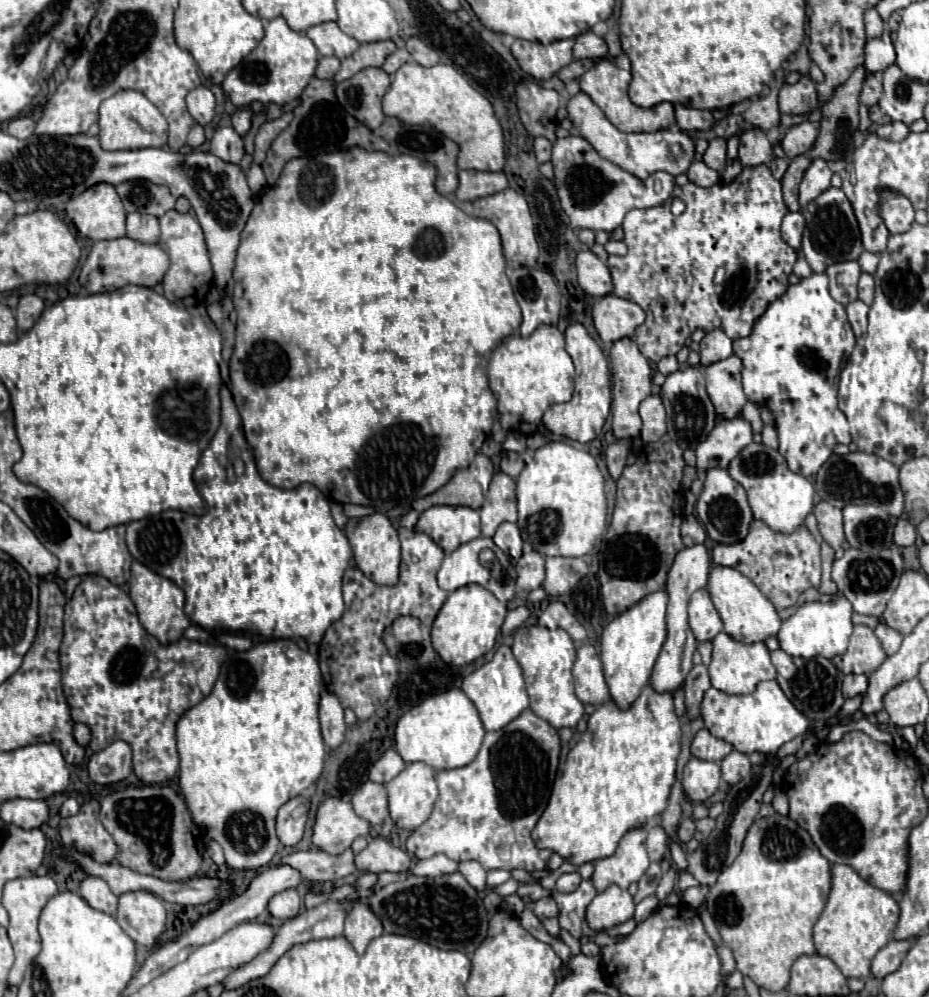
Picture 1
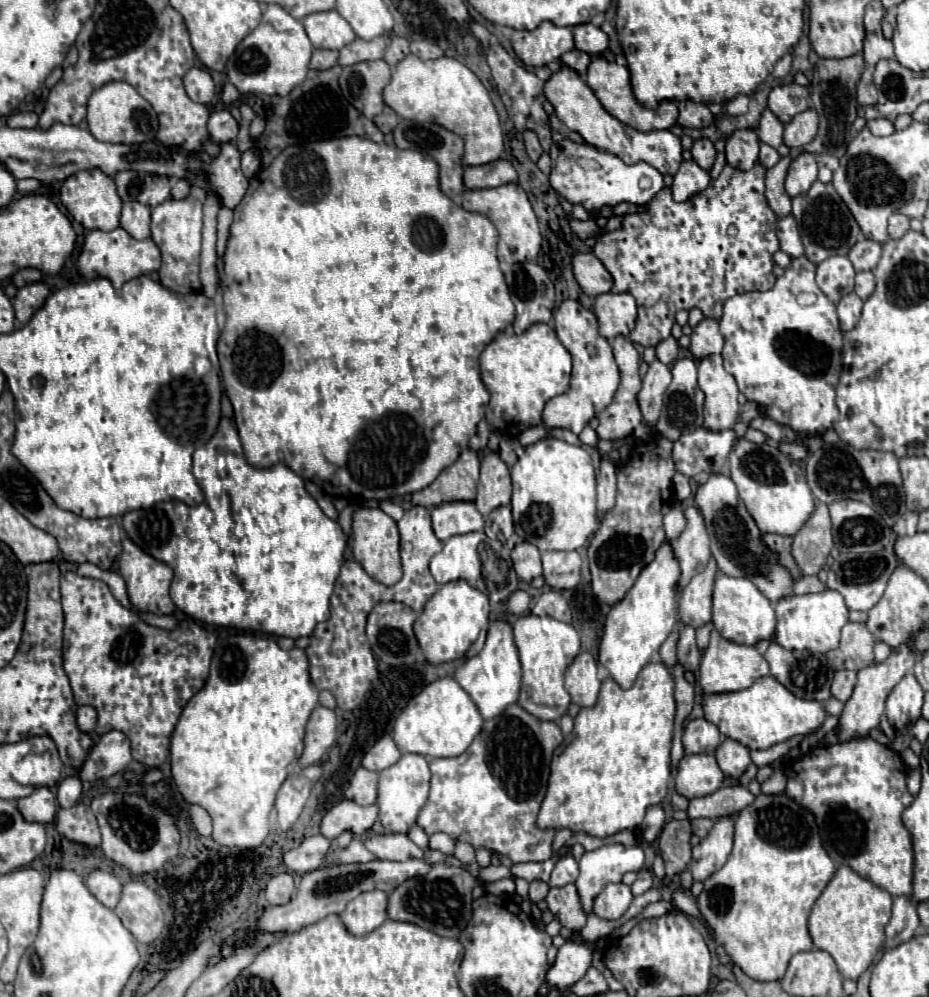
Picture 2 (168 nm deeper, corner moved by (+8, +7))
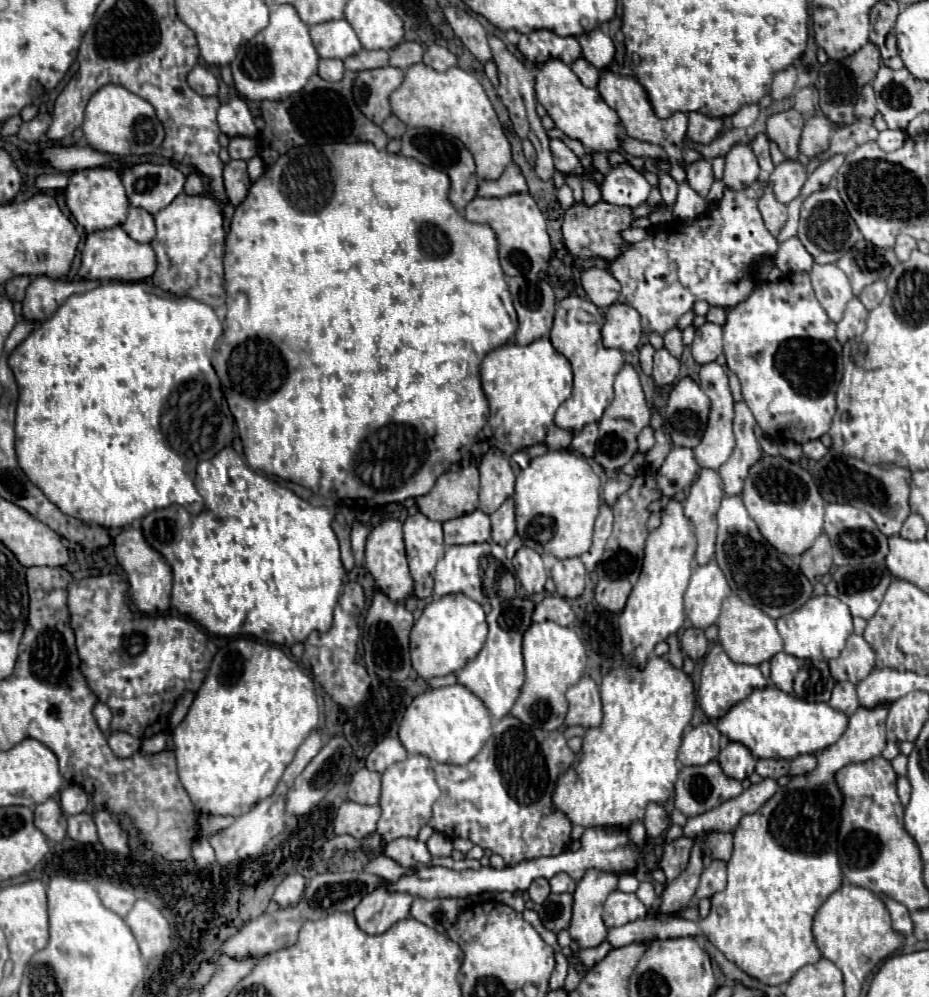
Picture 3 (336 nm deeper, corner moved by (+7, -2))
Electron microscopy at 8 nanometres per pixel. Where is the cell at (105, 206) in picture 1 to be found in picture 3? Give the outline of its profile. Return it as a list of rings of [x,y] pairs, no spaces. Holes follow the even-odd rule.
[[[89,168],[73,172],[65,190],[65,202],[77,224],[83,226],[87,232],[121,226],[129,210],[125,188],[121,184],[121,174],[111,168]]]

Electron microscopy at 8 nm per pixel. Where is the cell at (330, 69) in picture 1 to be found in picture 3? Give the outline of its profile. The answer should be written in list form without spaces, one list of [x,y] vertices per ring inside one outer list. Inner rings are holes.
[[[319,60],[319,76],[323,80],[341,80],[343,78],[343,62],[341,60]]]

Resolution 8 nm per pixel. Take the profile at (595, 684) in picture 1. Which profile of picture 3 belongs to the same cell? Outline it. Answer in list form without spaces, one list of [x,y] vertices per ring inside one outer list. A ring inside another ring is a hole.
[[[583,674],[577,684],[567,690],[569,712],[565,718],[567,726],[581,724],[585,728],[593,728],[601,724],[601,698],[599,686],[589,674]]]

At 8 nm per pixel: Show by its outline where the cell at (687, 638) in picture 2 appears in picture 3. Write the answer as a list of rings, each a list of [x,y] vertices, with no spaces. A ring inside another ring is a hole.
[[[697,628],[685,630],[685,634],[681,638],[681,650],[685,656],[689,656],[693,662],[697,662],[707,654],[707,648],[709,648],[709,642],[707,642],[703,630],[697,630]]]

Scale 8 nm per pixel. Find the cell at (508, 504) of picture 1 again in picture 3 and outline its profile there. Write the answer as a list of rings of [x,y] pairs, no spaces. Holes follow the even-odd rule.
[[[489,450],[481,464],[481,488],[479,488],[479,502],[481,502],[481,512],[493,514],[507,498],[513,496],[513,486],[515,486],[515,476],[509,466],[509,460],[501,452]]]

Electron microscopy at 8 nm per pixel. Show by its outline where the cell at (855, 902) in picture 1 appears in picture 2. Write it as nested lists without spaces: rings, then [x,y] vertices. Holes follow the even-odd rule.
[[[842,865],[812,907],[808,927],[814,947],[828,951],[834,957],[844,979],[856,981],[870,967],[882,949],[882,943],[886,941],[884,927],[890,921],[890,909],[892,895],[888,891],[876,887],[868,879],[862,879],[858,873],[854,873],[850,867]]]

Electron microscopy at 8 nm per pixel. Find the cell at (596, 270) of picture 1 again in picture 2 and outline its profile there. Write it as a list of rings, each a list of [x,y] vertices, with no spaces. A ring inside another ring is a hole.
[[[578,253],[572,259],[574,277],[586,295],[602,295],[612,289],[612,275],[594,253]]]

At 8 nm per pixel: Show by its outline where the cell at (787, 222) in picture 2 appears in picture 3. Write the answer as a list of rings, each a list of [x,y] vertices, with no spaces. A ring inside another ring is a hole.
[[[797,236],[785,240],[783,244],[779,244],[779,250],[775,254],[775,264],[783,274],[791,274],[791,272],[809,272],[813,266],[813,258],[811,254],[803,248],[801,240]]]

